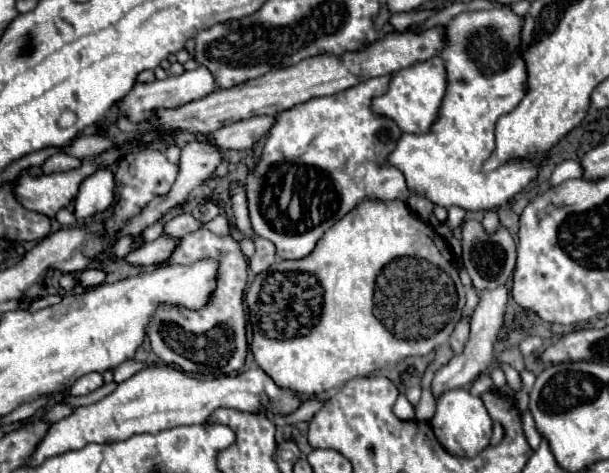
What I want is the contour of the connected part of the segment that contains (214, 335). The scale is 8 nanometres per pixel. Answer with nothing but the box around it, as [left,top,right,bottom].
[148,229,248,375]

